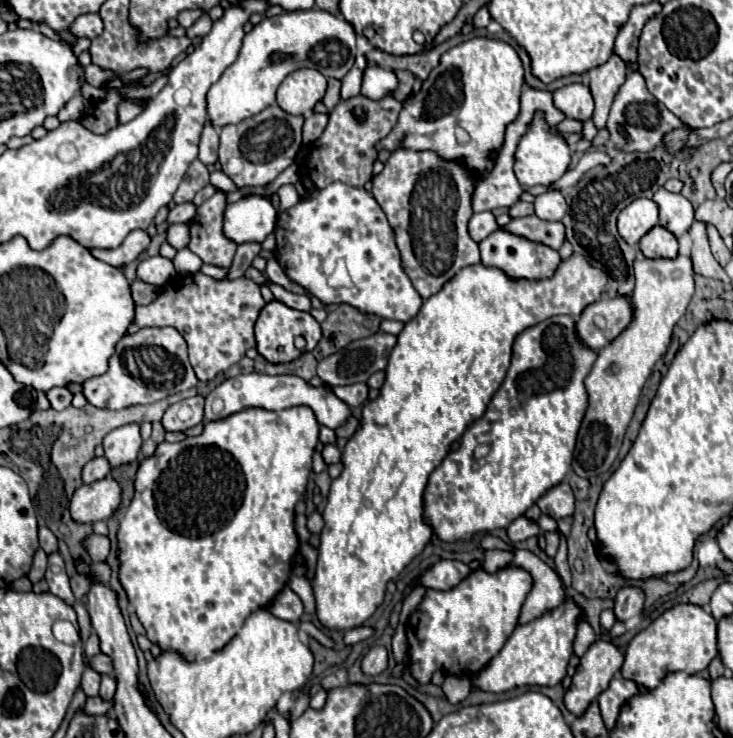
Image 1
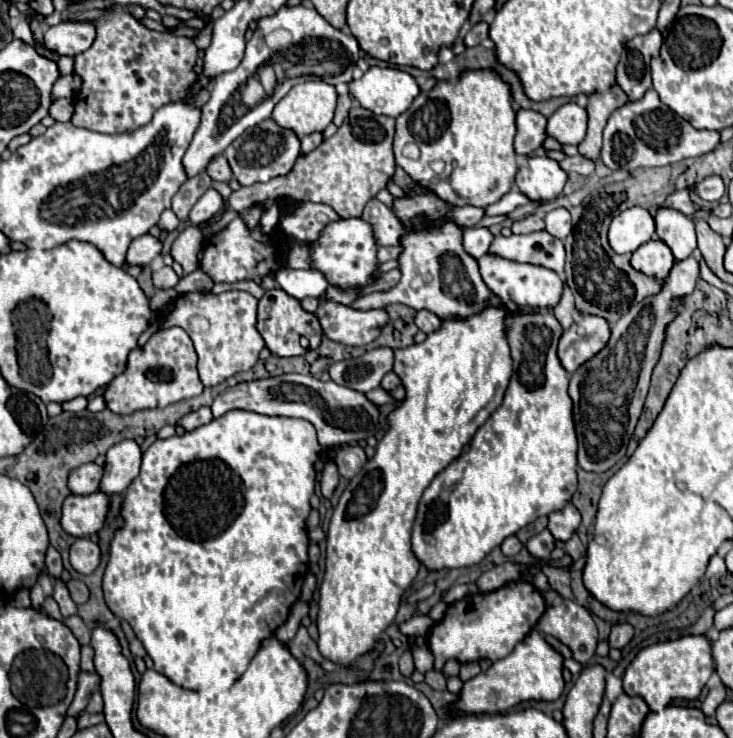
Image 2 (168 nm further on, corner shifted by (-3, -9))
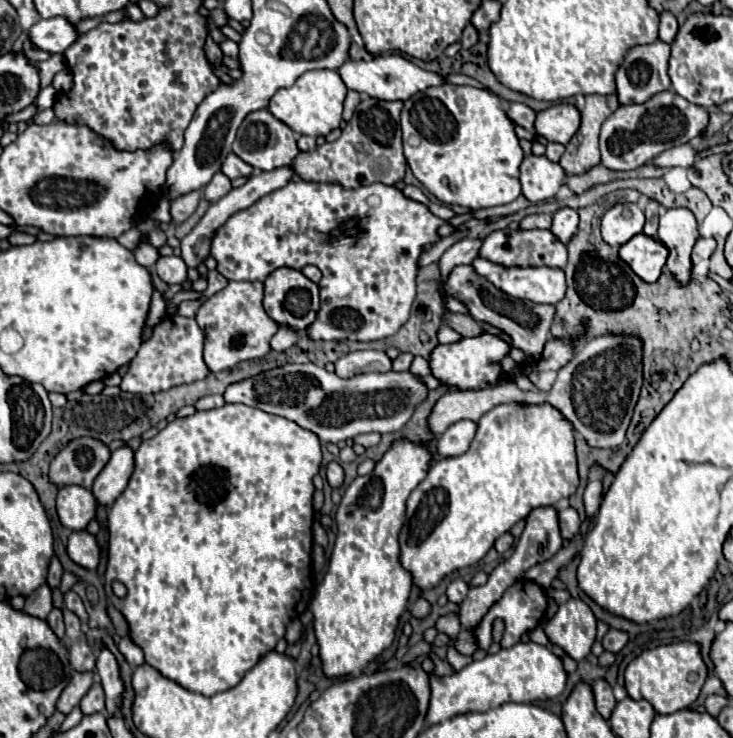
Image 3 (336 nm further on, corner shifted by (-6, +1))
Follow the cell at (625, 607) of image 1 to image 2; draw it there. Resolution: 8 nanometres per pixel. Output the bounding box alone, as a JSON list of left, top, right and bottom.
[609,623,633,649]

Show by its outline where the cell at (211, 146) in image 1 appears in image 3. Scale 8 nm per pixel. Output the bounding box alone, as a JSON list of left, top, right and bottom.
[220,153,252,179]

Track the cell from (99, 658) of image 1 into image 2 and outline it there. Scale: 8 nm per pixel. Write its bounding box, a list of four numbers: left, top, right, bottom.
[67,673,99,717]

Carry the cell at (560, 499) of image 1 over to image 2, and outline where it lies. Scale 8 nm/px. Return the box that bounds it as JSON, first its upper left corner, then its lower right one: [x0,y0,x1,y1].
[547,503,581,541]

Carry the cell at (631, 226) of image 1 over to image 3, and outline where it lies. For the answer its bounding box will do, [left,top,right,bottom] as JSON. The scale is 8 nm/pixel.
[602,203,644,247]

